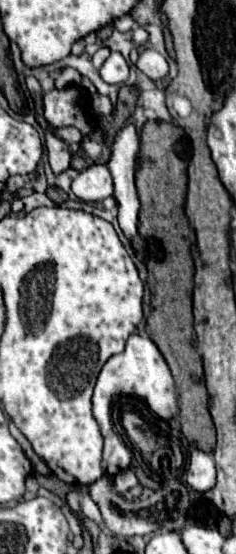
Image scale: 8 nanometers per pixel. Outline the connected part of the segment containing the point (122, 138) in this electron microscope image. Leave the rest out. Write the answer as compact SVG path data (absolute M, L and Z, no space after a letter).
M127 120L113 140L107 166L113 176L113 196L117 202L117 220L129 244L137 236L137 214L139 214L139 200L137 200L135 180L133 180L137 152L139 152L137 126L131 120Z

